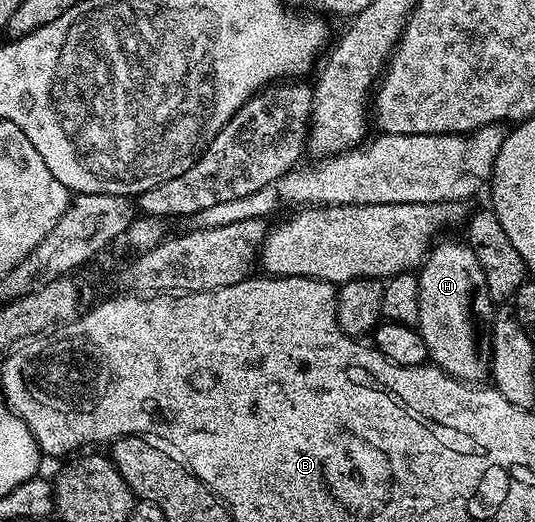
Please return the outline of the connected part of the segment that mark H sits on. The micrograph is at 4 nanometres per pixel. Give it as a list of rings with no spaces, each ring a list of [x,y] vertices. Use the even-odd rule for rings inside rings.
[[[462,240],[431,245],[417,280],[420,320],[416,329],[422,335],[429,361],[459,383],[485,383],[482,381],[490,378],[489,336],[495,307],[476,252]]]

